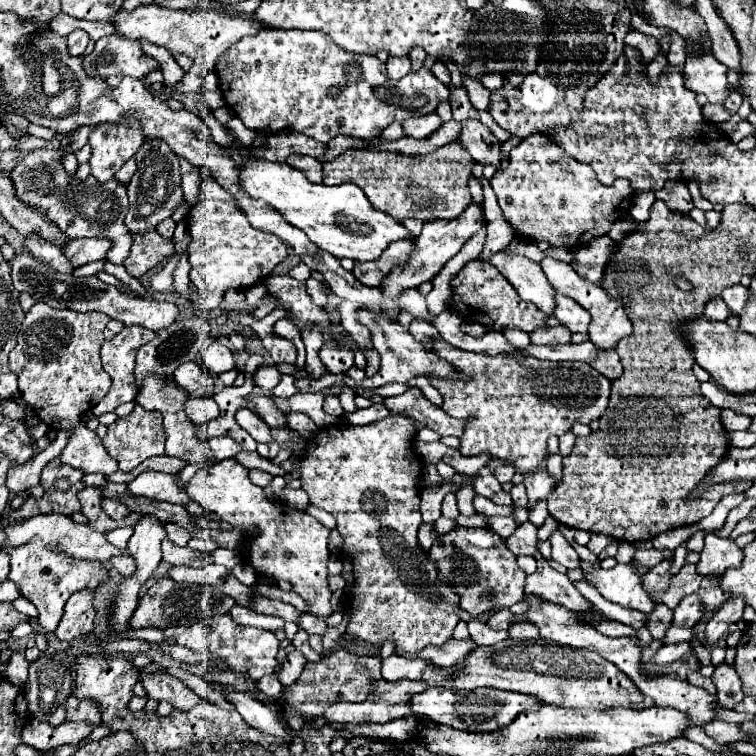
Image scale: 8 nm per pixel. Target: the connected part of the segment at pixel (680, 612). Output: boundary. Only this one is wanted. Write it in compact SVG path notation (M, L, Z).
M691 593L681 599L681 603L673 611L673 625L687 627L687 623L701 623L705 613L705 605L697 593Z

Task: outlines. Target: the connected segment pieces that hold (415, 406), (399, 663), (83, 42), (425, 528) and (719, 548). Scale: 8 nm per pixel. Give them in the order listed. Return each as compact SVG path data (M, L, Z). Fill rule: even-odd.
M417 387L408 388L399 397L389 397L385 399L385 407L391 413L407 413L411 419L415 419L417 425L429 427L437 431L439 435L455 435L463 437L463 419L453 419L447 413L441 411L441 407L435 407L431 401L427 401Z
M391 655L383 659L381 675L385 681L399 681L399 679L419 679L421 671L427 667L427 661L421 659L405 659L399 655Z
M73 31L67 35L67 49L69 49L69 55L75 55L75 57L81 57L85 47L89 43L89 35L85 31Z
M423 523L421 527L419 527L419 533L417 533L417 541L419 541L419 547L427 553L429 549L431 549L431 545L433 545L433 541L437 539L437 535L435 535L435 529L433 529L433 525L429 525L429 523Z
M707 535L705 549L701 551L701 559L697 563L697 573L699 575L709 575L713 571L723 573L731 567L737 567L741 559L743 559L743 549L737 547L733 539Z

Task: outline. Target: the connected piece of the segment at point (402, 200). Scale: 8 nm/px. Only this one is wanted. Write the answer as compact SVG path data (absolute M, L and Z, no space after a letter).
M457 141L433 153L417 157L389 151L345 151L343 155L339 155L339 159L323 165L323 183L359 185L375 209L399 221L405 221L409 217L421 217L421 221L455 219L471 205L471 193L467 187L471 169L472 158Z

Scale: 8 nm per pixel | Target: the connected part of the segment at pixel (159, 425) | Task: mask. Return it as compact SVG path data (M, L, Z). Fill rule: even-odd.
M141 405L133 409L131 415L117 419L107 427L107 437L103 439L103 447L107 453L119 463L121 471L135 469L141 461L153 455L165 453L165 435L163 435L163 417L157 411L145 411Z

